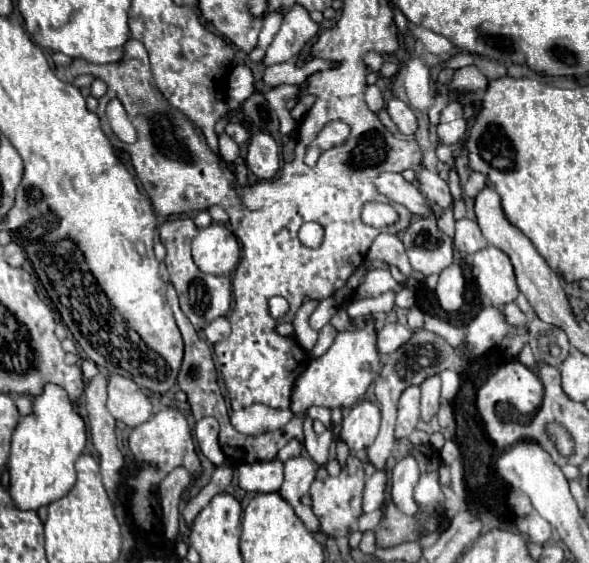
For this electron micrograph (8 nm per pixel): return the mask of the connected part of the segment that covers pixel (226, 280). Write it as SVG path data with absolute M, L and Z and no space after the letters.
M179 218L179 220L167 220L159 228L159 238L167 250L165 256L165 266L171 274L171 284L175 286L179 294L179 304L185 316L191 320L191 324L197 330L203 330L211 320L219 316L227 316L229 306L231 306L231 278L229 276L213 276L213 274L203 274L193 258L191 258L191 242L197 236L197 226L193 224L191 218Z

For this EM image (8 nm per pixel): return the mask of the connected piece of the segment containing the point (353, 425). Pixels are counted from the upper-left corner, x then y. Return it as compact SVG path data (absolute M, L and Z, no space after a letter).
M361 400L345 414L341 424L341 438L351 450L363 450L373 444L379 432L379 422L379 406L369 400Z

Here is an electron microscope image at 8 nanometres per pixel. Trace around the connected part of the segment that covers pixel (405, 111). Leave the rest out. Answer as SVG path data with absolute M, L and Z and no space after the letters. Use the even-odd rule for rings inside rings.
M391 98L387 104L387 114L397 124L401 134L415 134L417 118L415 118L415 112L409 108L409 104L405 104L399 98Z

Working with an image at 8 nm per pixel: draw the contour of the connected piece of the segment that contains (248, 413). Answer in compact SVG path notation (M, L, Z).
M251 404L231 414L231 424L237 432L247 436L259 436L265 432L279 430L295 414L291 410L275 410L265 404Z

